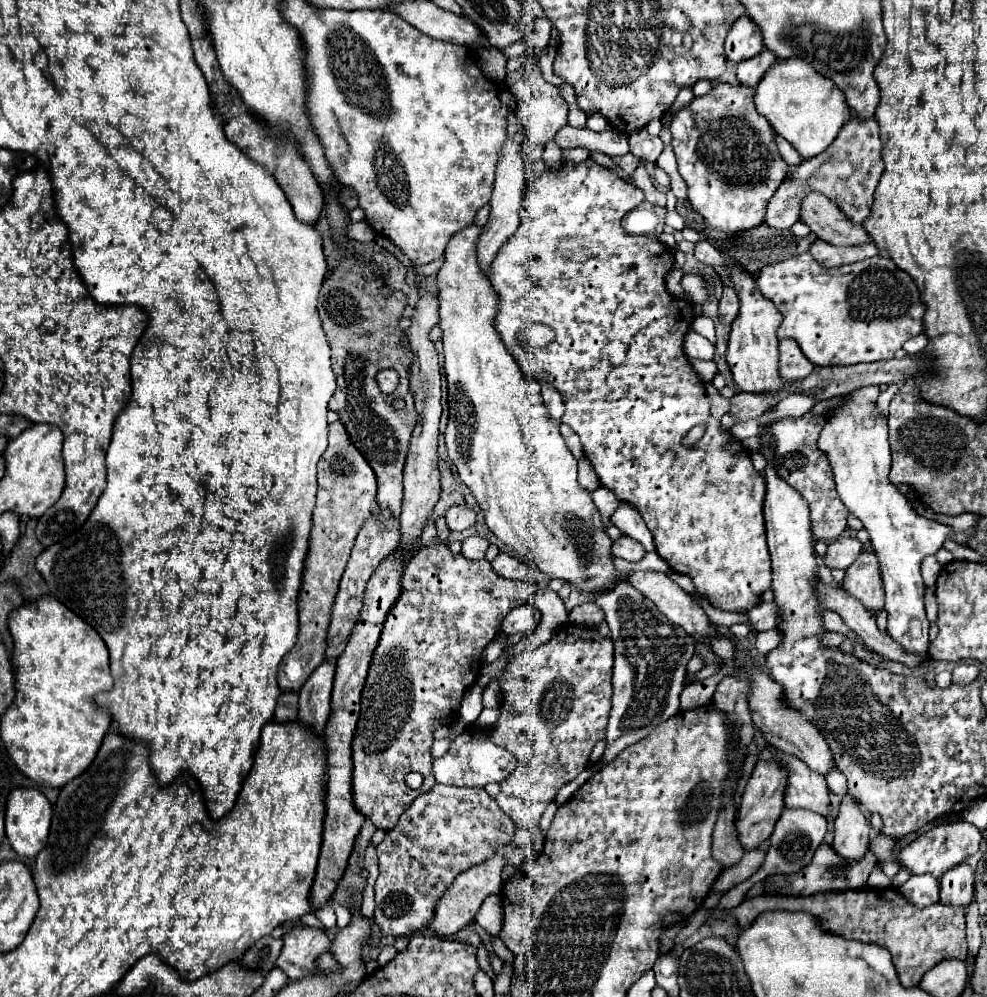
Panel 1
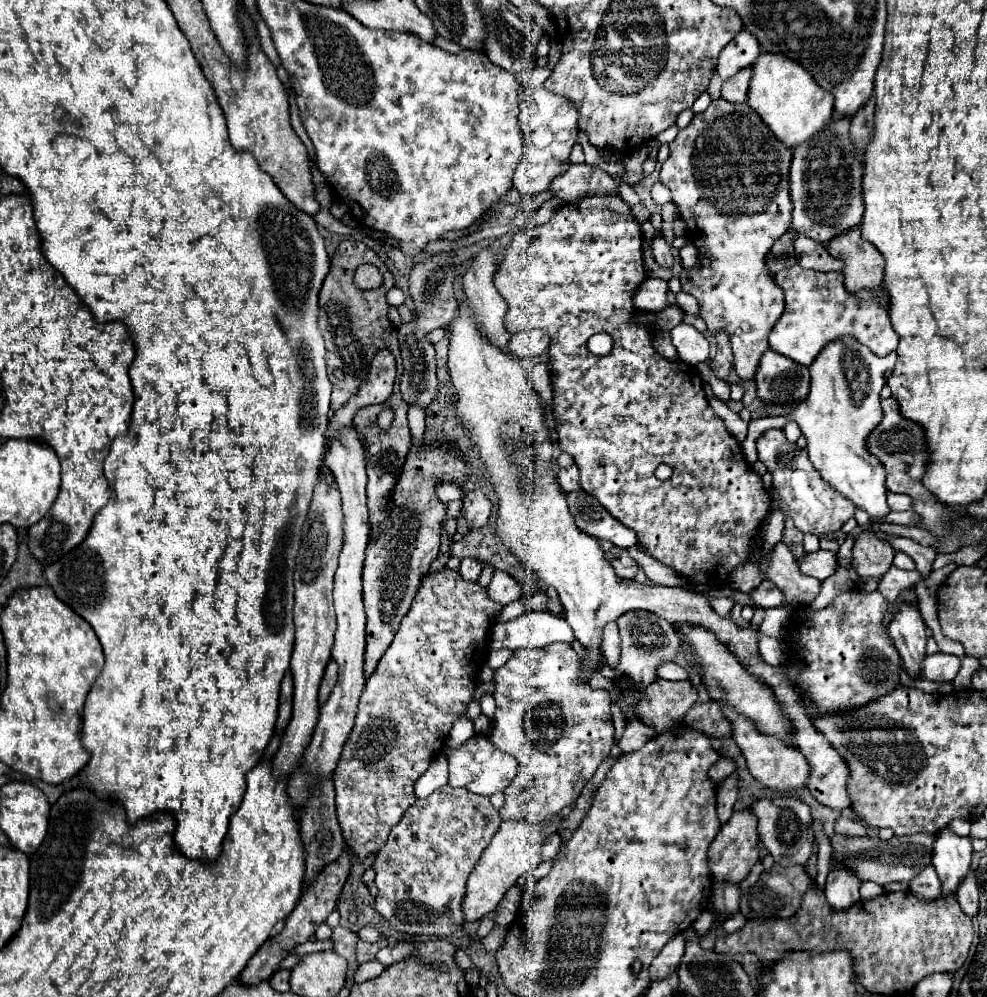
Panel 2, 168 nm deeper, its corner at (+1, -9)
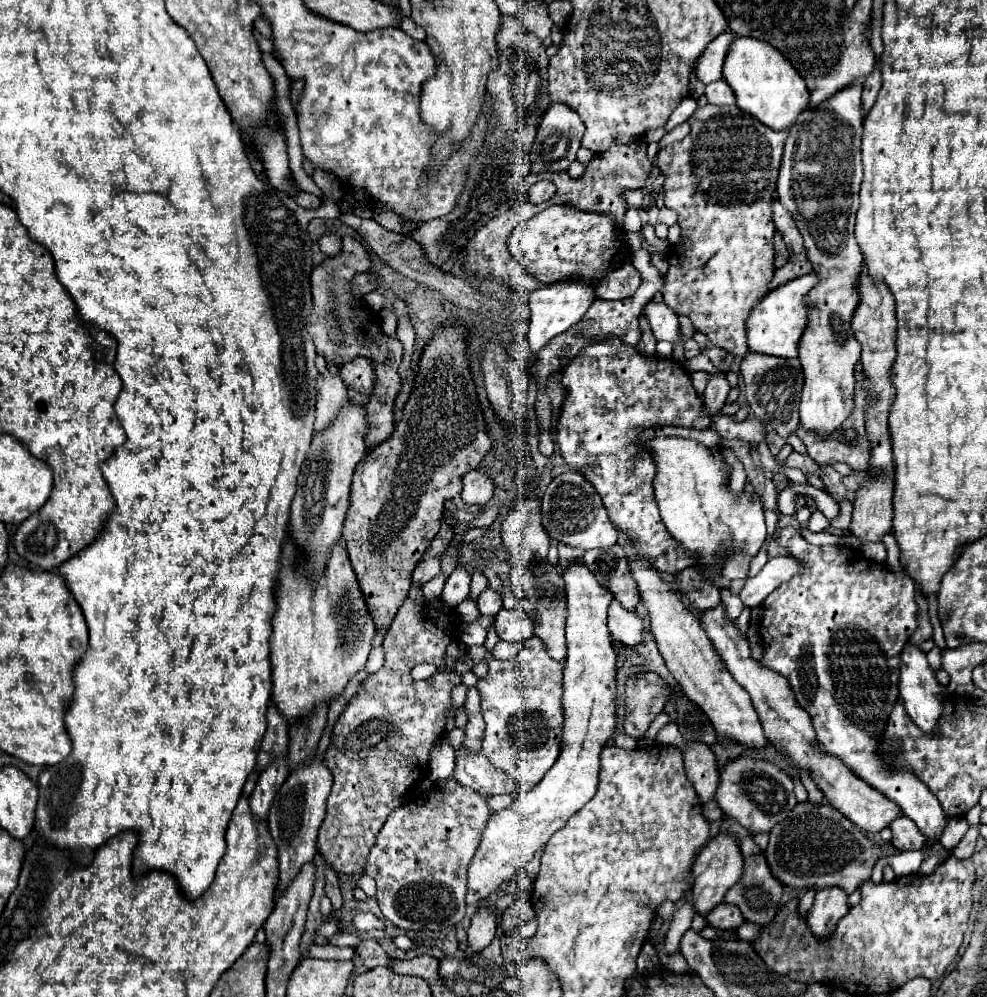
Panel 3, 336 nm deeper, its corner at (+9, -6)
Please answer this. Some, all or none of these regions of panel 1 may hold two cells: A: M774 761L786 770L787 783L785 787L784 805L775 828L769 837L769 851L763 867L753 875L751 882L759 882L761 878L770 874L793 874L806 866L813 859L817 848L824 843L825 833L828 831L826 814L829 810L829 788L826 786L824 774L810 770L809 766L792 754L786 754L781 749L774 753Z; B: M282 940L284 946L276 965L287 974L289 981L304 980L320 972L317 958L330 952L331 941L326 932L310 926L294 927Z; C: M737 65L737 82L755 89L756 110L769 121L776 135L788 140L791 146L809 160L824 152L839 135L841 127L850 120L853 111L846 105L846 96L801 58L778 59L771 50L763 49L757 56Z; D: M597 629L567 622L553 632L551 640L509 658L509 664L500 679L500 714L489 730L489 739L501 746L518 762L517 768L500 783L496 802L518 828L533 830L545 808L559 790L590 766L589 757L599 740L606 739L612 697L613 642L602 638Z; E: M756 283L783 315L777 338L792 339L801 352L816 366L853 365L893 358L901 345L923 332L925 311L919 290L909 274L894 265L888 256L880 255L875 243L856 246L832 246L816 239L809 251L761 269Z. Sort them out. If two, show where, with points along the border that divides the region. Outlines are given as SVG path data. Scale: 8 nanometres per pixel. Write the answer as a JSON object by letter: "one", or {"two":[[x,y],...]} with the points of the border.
{"A":{"two":[[785,808],[810,809],[821,813],[825,817]]},"B":"one","C":{"two":[[778,59],[761,76],[754,88]]},"D":"one","E":{"two":[[809,251],[810,255],[817,262],[826,266],[861,261],[867,257],[879,255]]}}

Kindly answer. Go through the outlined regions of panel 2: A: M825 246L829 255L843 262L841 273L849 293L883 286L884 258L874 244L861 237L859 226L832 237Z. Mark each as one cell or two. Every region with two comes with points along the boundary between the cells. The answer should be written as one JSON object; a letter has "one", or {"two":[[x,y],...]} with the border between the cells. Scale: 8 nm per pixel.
{"A":"one"}

